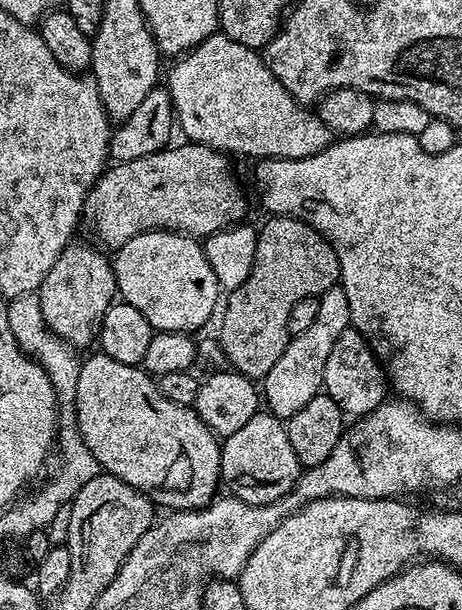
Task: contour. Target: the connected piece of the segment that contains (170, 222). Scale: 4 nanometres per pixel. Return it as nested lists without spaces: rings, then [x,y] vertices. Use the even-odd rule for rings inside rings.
[[[183,144],[159,149],[157,153],[151,153],[142,159],[113,164],[97,177],[84,201],[82,217],[86,225],[88,221],[93,235],[101,241],[99,244],[105,250],[120,249],[134,235],[151,229],[170,229],[174,233],[187,233],[190,237],[203,239],[245,220],[244,212],[248,209],[248,201],[244,198],[239,183],[232,178],[229,158],[221,150],[211,149],[209,145]]]

